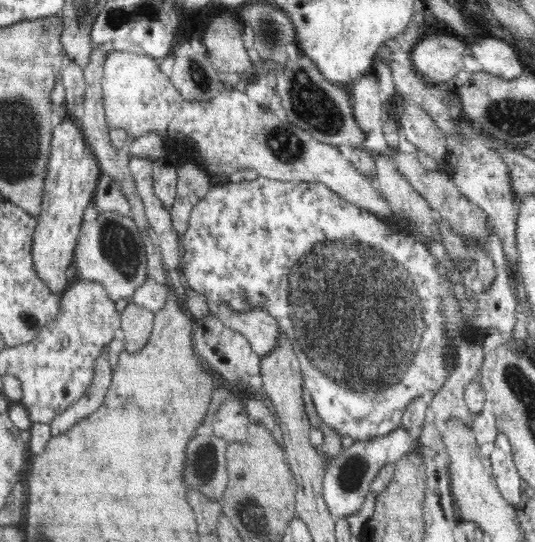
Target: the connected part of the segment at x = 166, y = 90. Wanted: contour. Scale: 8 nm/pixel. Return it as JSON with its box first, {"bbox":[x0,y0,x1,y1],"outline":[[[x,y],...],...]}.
{"bbox":[102,47,398,224],"outline":[[[117,47],[113,52],[111,52],[108,56],[105,57],[104,61],[104,74],[102,77],[102,89],[103,89],[103,97],[105,97],[105,101],[103,101],[103,111],[105,112],[105,120],[107,120],[108,127],[122,127],[126,130],[127,135],[132,135],[137,139],[142,135],[145,135],[147,132],[155,131],[159,136],[161,136],[161,140],[163,140],[163,146],[165,146],[165,150],[169,153],[169,158],[171,153],[176,153],[179,148],[183,148],[183,153],[181,155],[176,155],[178,159],[183,159],[183,157],[187,158],[187,163],[196,164],[201,171],[206,172],[207,174],[212,174],[216,177],[218,176],[230,176],[231,173],[239,170],[239,169],[255,169],[258,175],[261,177],[265,177],[267,180],[277,180],[277,182],[291,182],[293,184],[301,184],[302,182],[311,181],[311,183],[319,183],[325,185],[329,190],[336,192],[342,199],[345,199],[348,203],[356,205],[357,208],[361,208],[366,210],[371,214],[375,214],[375,216],[381,218],[381,220],[385,220],[385,222],[389,221],[389,224],[392,221],[395,221],[395,224],[398,222],[398,216],[395,212],[393,212],[392,207],[387,204],[384,197],[380,193],[379,189],[375,189],[369,181],[369,177],[366,177],[364,174],[361,174],[354,166],[351,164],[349,159],[346,159],[341,155],[340,147],[334,146],[327,143],[321,143],[317,141],[313,136],[309,133],[309,131],[305,131],[293,123],[288,122],[284,123],[276,116],[272,110],[261,109],[255,101],[251,101],[243,91],[239,91],[231,88],[231,91],[221,91],[219,93],[219,97],[217,99],[213,99],[211,103],[205,103],[205,101],[201,101],[201,103],[189,103],[189,101],[183,101],[181,99],[181,95],[179,95],[179,91],[171,85],[171,81],[169,81],[169,77],[163,74],[161,69],[156,64],[156,61],[149,57],[148,55],[138,53],[137,51],[132,51],[132,49],[124,49]]]}

